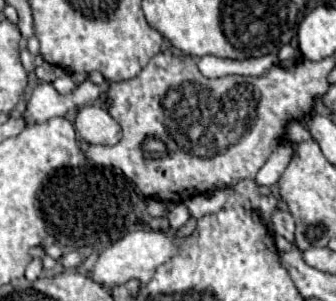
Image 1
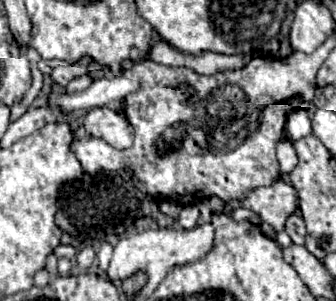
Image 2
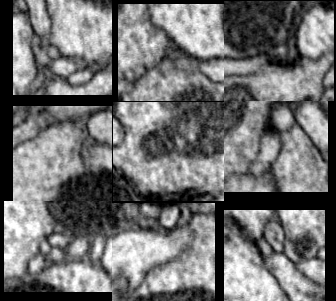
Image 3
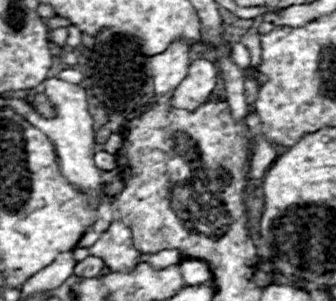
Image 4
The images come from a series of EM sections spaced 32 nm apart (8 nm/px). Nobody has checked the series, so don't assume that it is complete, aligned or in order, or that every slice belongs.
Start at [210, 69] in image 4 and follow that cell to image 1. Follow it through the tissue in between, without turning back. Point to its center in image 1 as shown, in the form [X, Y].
[96, 127]

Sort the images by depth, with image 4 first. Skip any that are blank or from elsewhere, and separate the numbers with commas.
4, 2, 3, 1

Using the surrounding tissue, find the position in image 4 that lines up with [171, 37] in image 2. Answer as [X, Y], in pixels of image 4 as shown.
[278, 166]

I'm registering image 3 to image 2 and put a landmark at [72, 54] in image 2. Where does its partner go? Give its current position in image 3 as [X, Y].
[93, 51]

